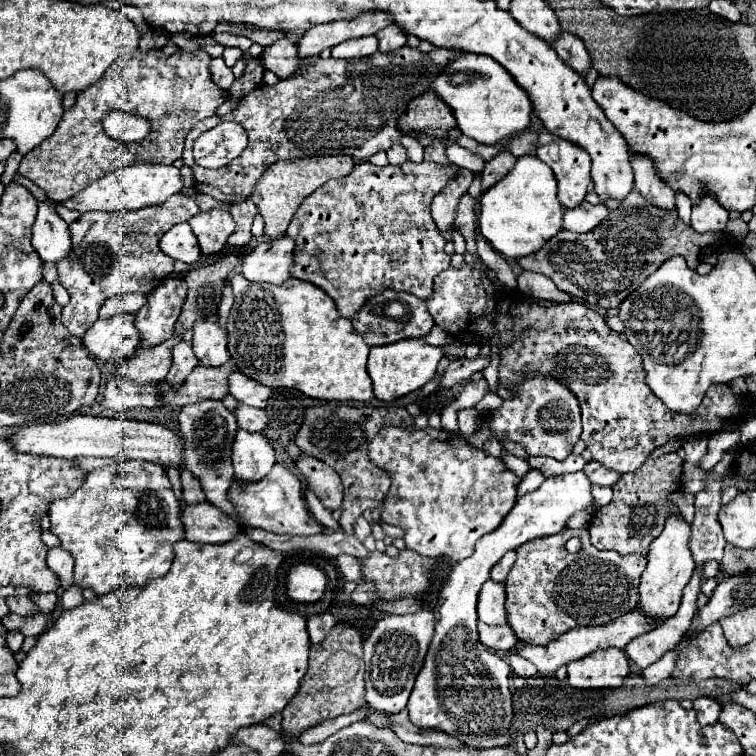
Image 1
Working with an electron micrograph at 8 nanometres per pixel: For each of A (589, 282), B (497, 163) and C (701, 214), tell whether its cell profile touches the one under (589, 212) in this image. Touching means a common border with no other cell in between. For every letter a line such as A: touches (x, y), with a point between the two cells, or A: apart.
A: touches (588, 230)
B: apart
C: apart

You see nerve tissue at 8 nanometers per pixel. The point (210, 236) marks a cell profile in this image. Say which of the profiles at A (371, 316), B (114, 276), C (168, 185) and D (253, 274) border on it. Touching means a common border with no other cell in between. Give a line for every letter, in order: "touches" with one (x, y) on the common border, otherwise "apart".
A: apart
B: touches (193, 215)
C: apart
D: apart

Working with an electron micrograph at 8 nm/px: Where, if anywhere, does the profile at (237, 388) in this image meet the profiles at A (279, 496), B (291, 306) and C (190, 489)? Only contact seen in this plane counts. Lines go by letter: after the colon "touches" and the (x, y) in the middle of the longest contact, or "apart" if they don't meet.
A: apart
B: touches (252, 378)
C: apart

